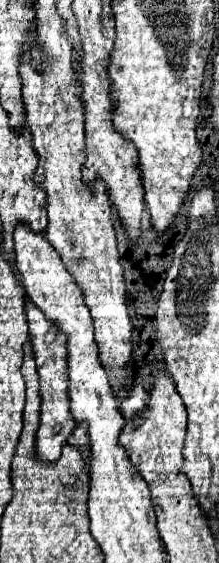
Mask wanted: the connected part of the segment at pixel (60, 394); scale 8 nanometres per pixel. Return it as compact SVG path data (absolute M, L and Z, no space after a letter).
M27 299L25 303L27 321L29 321L29 335L33 341L33 353L37 361L37 371L41 377L41 427L37 431L37 455L41 461L55 463L61 455L61 447L67 441L69 433L73 431L73 417L69 413L69 397L67 397L67 339L65 335L55 329L45 315Z

